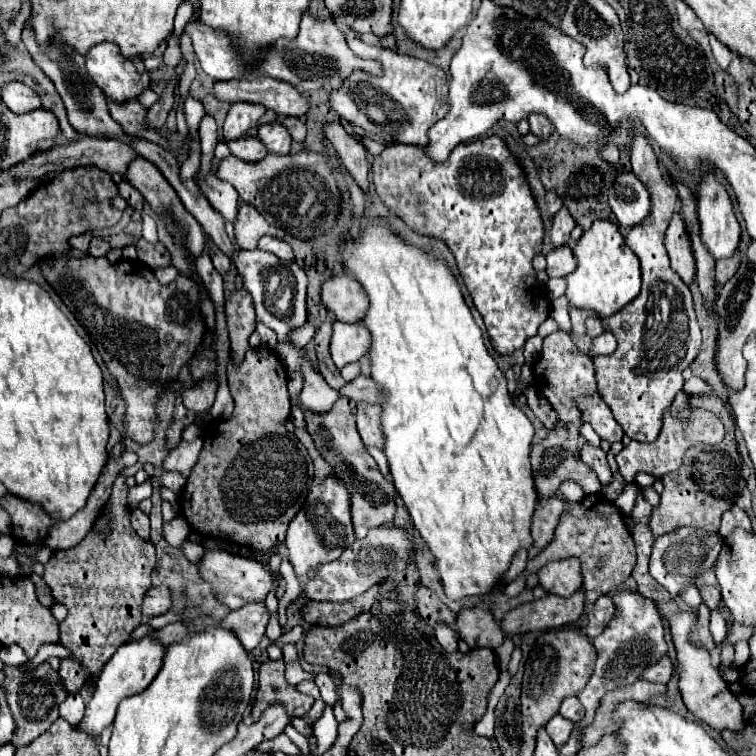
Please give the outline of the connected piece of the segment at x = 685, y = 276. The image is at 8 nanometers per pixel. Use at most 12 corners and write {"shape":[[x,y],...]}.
{"shape":[[670,220],[664,244],[672,270],[690,284],[696,274],[684,220]]}

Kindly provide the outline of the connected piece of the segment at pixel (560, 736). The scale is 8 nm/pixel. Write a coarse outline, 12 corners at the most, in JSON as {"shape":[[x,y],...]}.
{"shape":[[564,716],[548,722],[546,732],[560,748],[572,732],[572,722]]}

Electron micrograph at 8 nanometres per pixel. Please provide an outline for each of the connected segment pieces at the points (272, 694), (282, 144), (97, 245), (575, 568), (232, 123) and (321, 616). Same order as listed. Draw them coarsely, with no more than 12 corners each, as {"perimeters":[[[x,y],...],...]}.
{"perimeters":[[[284,660],[260,666],[254,718],[282,702],[292,716],[304,716],[314,700],[284,678]],[[278,120],[260,126],[270,152],[288,154],[292,138]],[[100,238],[90,240],[90,256],[106,256],[110,244]],[[580,560],[548,562],[540,584],[568,598],[582,588]],[[232,104],[222,126],[236,140],[266,112],[260,104]],[[374,592],[346,602],[304,600],[304,620],[334,626],[370,610]]]}

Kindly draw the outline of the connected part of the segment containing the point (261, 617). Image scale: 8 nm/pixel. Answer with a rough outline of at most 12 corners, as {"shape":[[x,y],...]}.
{"shape":[[262,602],[232,610],[220,628],[236,632],[246,652],[266,632]]}

